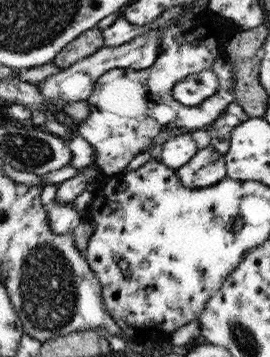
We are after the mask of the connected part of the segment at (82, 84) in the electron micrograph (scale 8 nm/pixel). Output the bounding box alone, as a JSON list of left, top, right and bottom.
[34,27,161,103]

